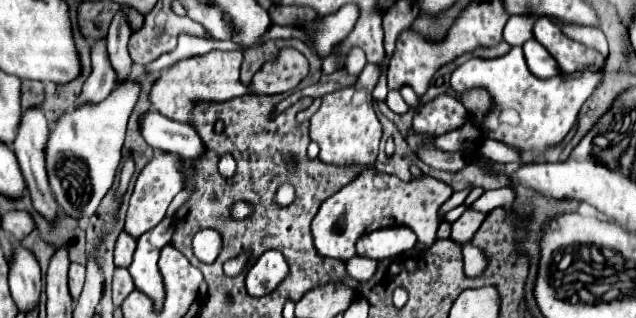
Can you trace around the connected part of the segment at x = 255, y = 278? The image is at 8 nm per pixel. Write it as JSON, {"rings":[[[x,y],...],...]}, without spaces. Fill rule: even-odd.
{"rings":[[[278,250],[264,252],[246,274],[246,292],[250,296],[266,296],[278,288],[288,276],[288,264]]]}

